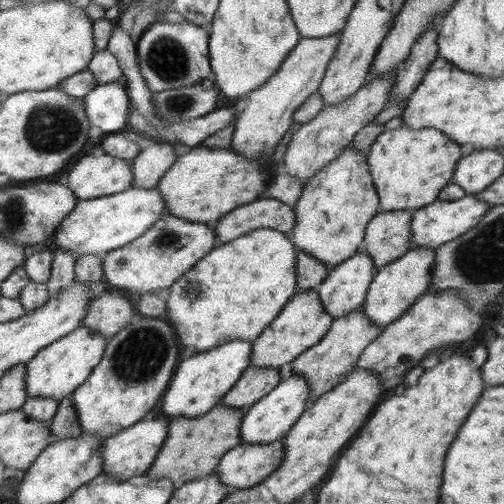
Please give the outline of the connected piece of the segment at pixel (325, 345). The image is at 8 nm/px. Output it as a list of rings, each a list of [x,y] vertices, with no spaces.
[[[361,307],[359,310],[334,319],[322,340],[307,348],[292,361],[293,374],[302,374],[308,383],[310,403],[347,379],[356,368],[362,351],[382,332],[382,329],[367,319]]]

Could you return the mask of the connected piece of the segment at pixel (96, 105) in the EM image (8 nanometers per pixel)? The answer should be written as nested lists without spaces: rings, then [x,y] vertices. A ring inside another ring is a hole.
[[[123,81],[108,83],[105,85],[96,85],[84,99],[85,109],[91,124],[91,127],[102,128],[102,132],[116,132],[126,126],[128,112],[132,110],[131,100],[129,99],[127,88]]]

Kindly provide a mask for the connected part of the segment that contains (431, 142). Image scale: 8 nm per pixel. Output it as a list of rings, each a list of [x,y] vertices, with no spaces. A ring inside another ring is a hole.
[[[404,124],[396,130],[380,133],[367,155],[372,182],[379,197],[379,210],[413,211],[435,202],[442,188],[451,182],[461,156],[462,146],[434,128],[414,130]]]

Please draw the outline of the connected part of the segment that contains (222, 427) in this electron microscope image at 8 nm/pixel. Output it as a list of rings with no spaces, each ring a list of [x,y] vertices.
[[[220,403],[196,418],[174,417],[168,423],[166,440],[146,474],[152,480],[171,480],[176,489],[191,480],[212,474],[222,456],[242,442],[241,420],[245,411],[242,408],[230,409]]]

